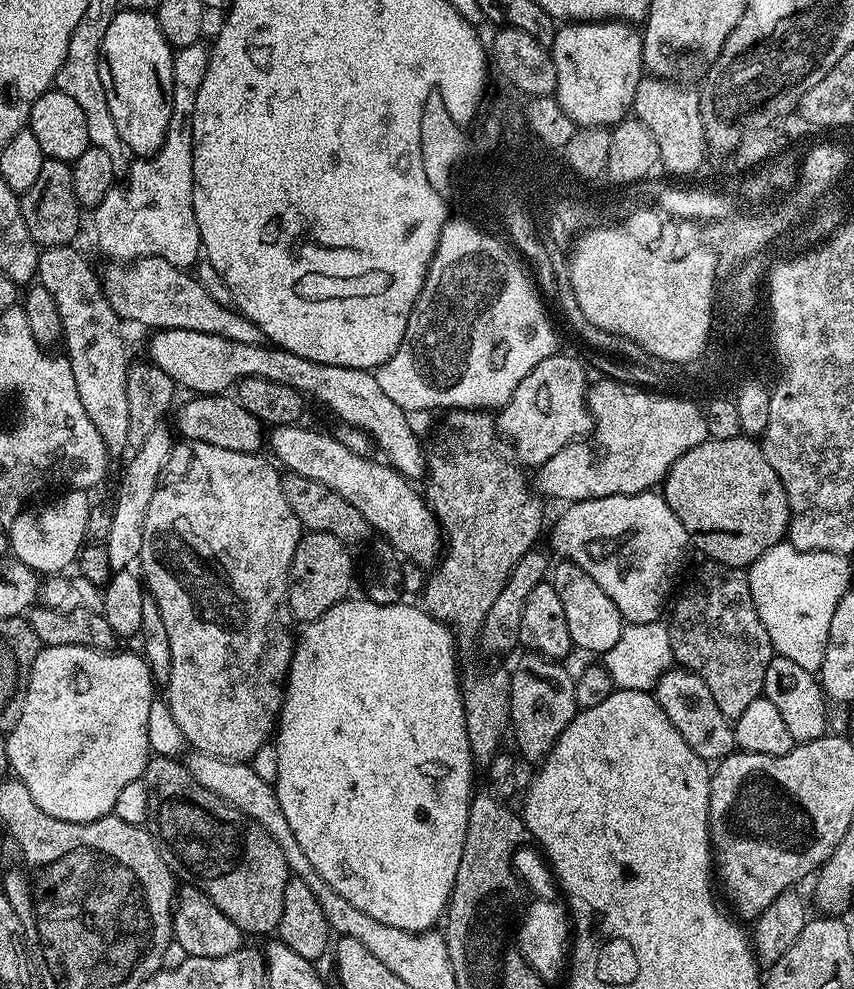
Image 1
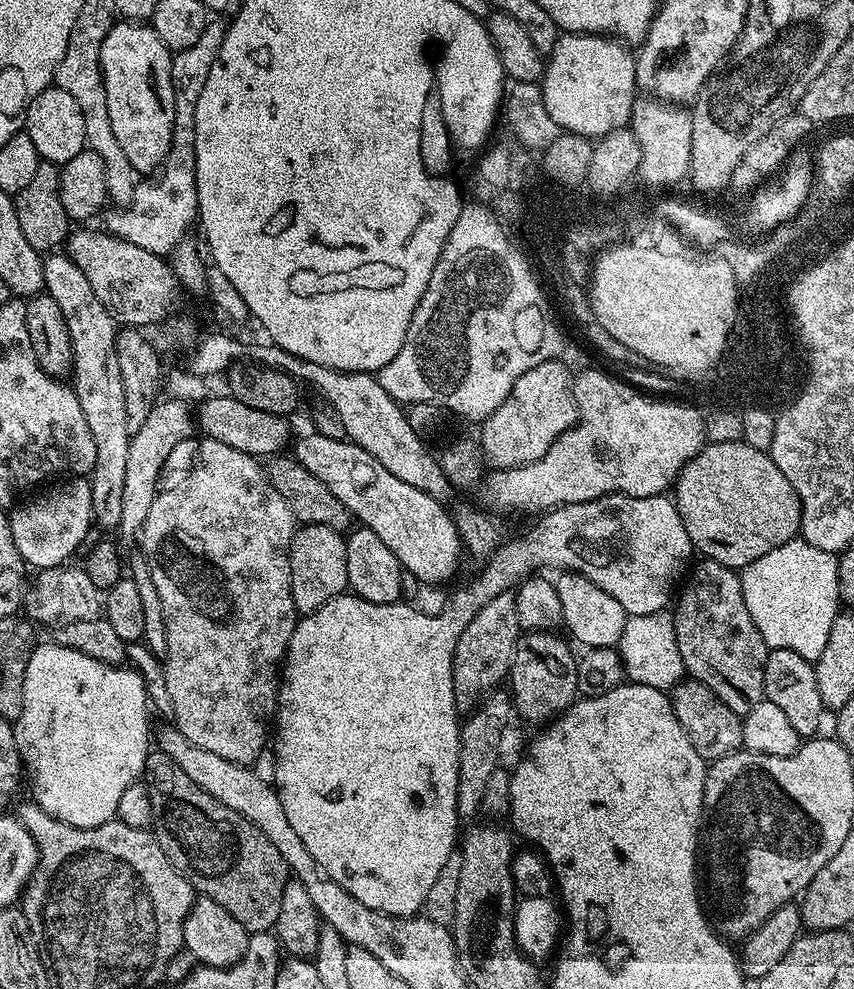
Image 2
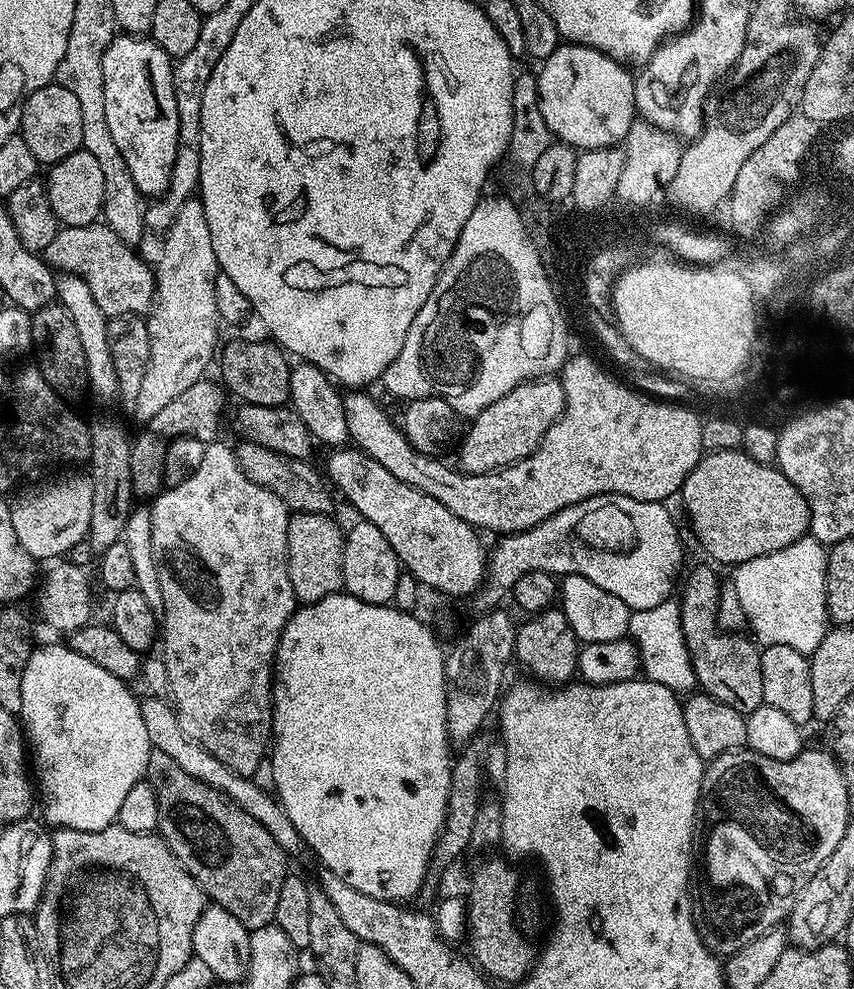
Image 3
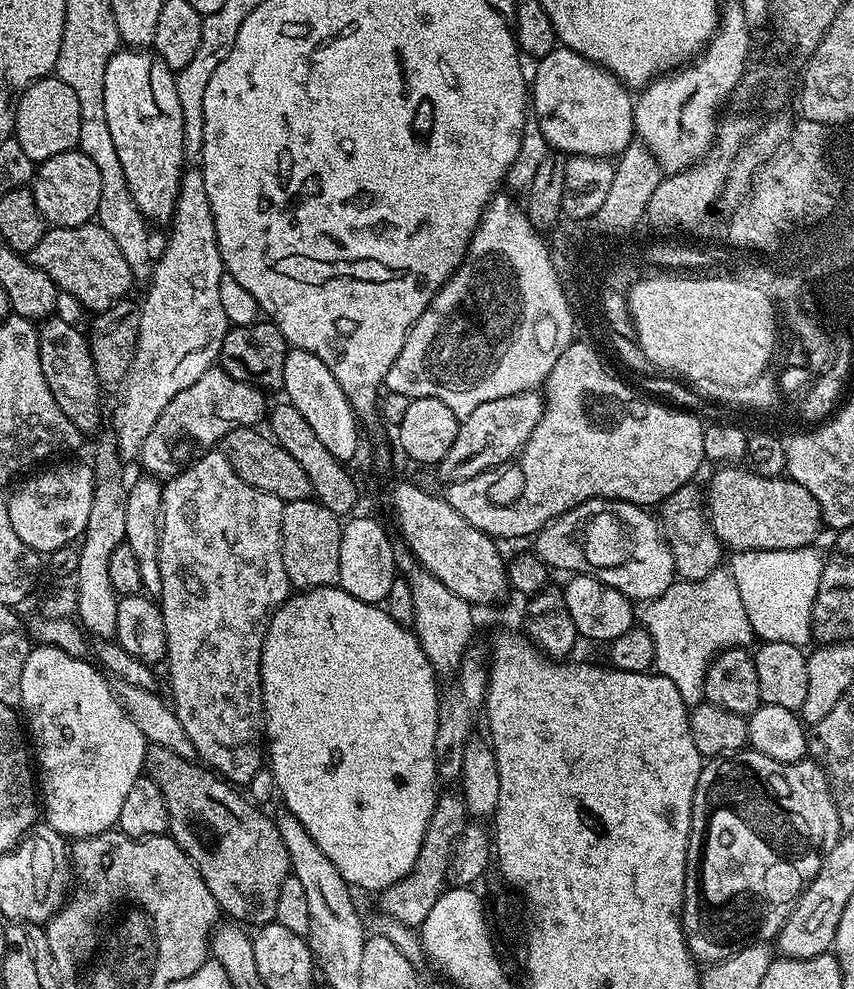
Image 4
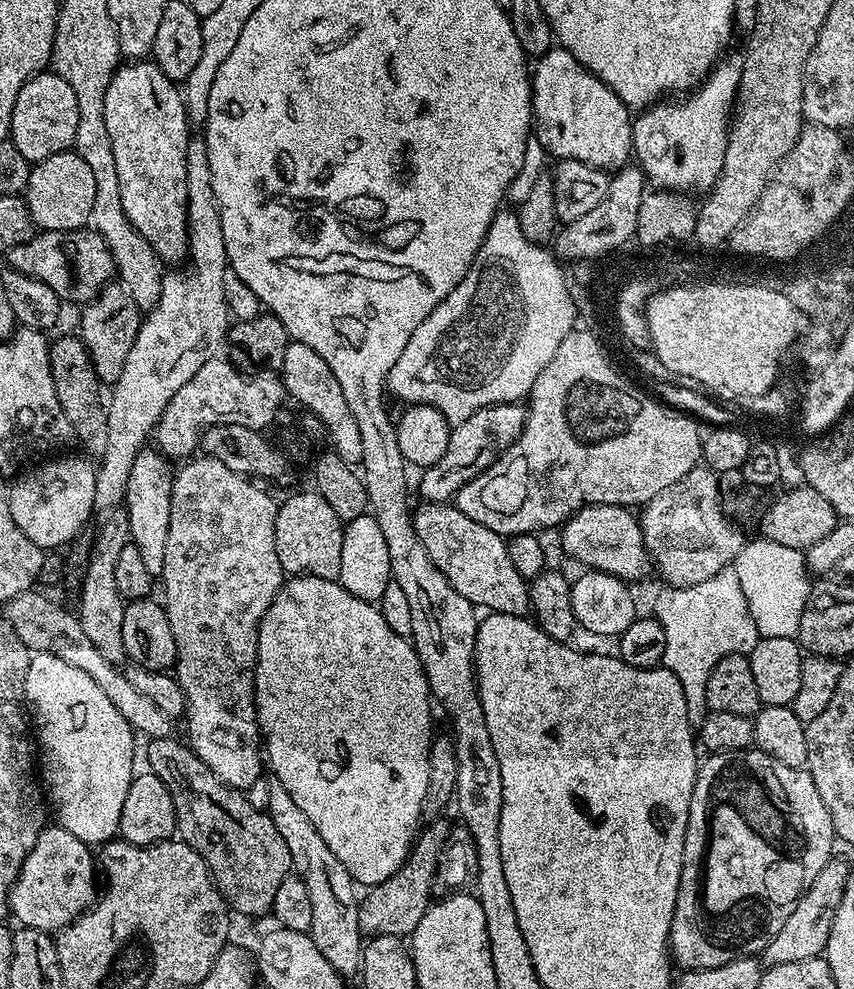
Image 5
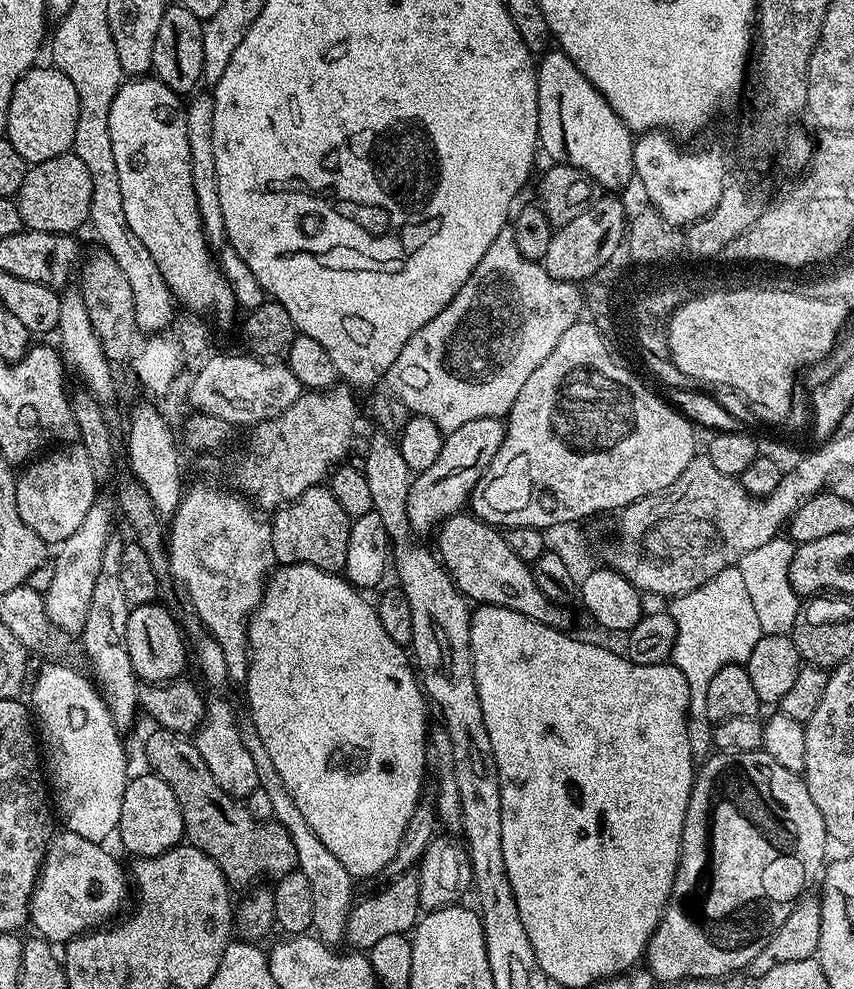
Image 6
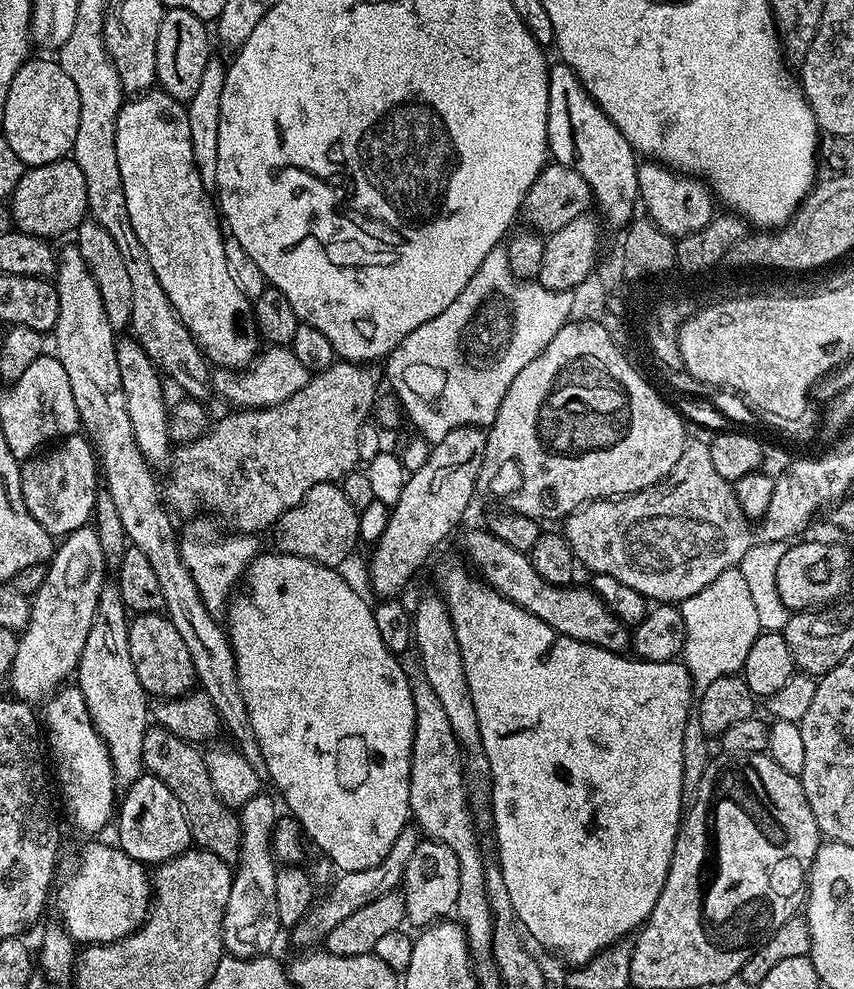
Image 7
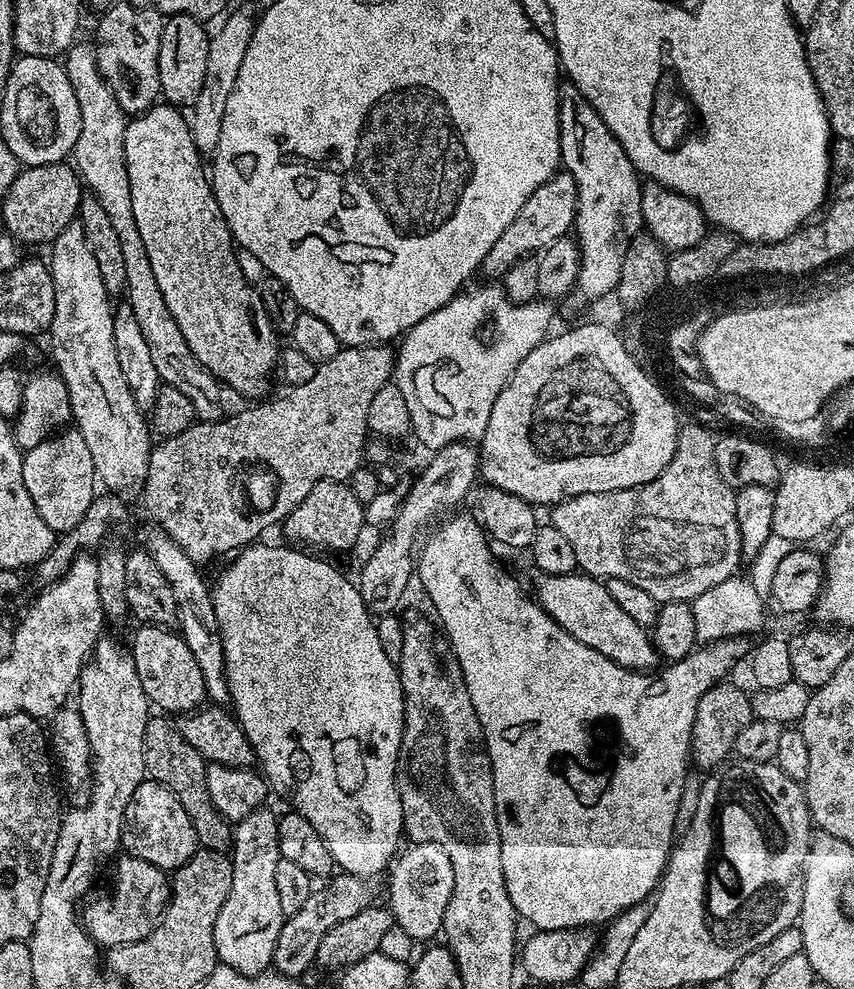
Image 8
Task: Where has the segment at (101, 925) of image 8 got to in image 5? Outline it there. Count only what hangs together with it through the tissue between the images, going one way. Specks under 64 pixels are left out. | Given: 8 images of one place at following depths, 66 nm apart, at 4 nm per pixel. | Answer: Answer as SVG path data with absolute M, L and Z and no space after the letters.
M46 826L38 834L38 838L34 842L34 850L30 850L30 854L26 858L26 862L20 868L20 873L16 875L16 881L12 884L12 891L8 893L8 907L11 915L17 916L20 919L19 923L26 928L36 928L40 932L47 932L49 934L55 934L64 928L70 922L74 922L79 916L84 913L87 908L91 908L96 903L98 895L98 864L94 859L93 849L86 843L82 842L78 838L74 838L74 834L70 834L70 830L59 826Z

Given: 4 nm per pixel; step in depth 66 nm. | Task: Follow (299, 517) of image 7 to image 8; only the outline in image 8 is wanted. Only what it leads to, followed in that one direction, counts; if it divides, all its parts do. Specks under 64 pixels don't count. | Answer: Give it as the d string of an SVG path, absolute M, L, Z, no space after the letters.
M323 480L302 498L302 502L296 509L282 521L282 529L289 536L289 541L305 540L313 549L333 548L340 552L343 548L352 548L360 531L366 528L364 520L364 507L358 498L354 498L351 487L347 483L338 480Z

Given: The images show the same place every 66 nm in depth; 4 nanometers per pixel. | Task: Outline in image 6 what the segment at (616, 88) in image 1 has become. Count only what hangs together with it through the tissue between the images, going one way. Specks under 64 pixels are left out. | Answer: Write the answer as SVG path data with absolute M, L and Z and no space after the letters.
M549 50L536 65L538 82L538 144L556 162L572 164L604 190L616 190L633 179L632 146L634 133L614 114L610 102L570 62L565 52Z

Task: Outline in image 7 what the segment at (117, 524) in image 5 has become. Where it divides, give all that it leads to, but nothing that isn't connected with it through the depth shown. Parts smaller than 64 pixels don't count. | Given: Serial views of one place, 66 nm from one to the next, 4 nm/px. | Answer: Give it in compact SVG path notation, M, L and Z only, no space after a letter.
M114 582L105 583L98 598L94 626L90 626L90 634L86 634L86 646L74 673L75 687L80 689L82 698L86 698L90 718L108 748L116 783L121 789L130 787L145 771L142 738L146 738L150 727L150 697L142 682L138 682L134 661L130 658L129 623L130 613L124 607L120 588Z

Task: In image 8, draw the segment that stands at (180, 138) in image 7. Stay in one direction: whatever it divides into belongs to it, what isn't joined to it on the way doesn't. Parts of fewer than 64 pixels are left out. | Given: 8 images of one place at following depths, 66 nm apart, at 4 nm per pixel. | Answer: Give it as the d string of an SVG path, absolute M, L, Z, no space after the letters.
M157 102L152 105L152 107L147 108L146 111L141 112L139 114L133 115L131 119L127 121L125 126L125 160L126 160L126 171L129 174L130 178L130 195L131 195L131 205L134 210L134 219L138 226L138 233L141 235L142 243L146 248L146 255L150 258L150 266L154 269L154 278L158 282L158 290L162 290L162 298L166 298L166 306L170 306L170 314L174 314L174 322L178 322L178 330L182 330L182 338L186 338L186 346L190 346L190 350L194 354L194 358L198 358L198 362L200 365L206 369L210 373L210 375L215 376L217 381L221 385L227 386L229 384L230 387L233 388L234 391L237 392L240 396L256 396L252 398L260 398L264 391L268 388L268 379L272 376L272 371L275 373L278 368L278 361L282 355L282 344L279 344L276 339L278 339L278 333L274 325L270 322L270 318L266 314L266 306L262 302L262 298L260 297L260 293L258 291L257 285L255 283L251 284L250 281L244 277L244 268L240 265L240 260L236 257L237 249L234 247L234 241L232 239L232 231L228 228L228 223L226 222L226 218L222 214L222 210L218 206L218 202L216 201L216 196L212 192L212 182L209 176L209 173L206 171L206 164L202 161L201 153L197 152L196 147L194 146L194 138L192 137L192 132L188 129L188 122L185 116L185 113L181 111L181 109L167 103L167 102Z

